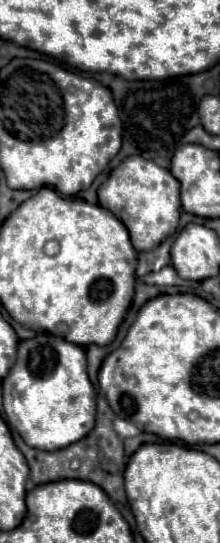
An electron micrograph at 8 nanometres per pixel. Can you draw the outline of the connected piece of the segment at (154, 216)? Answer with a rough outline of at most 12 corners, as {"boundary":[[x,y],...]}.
{"boundary":[[140,155],[98,187],[136,251],[170,237],[178,179]]}

